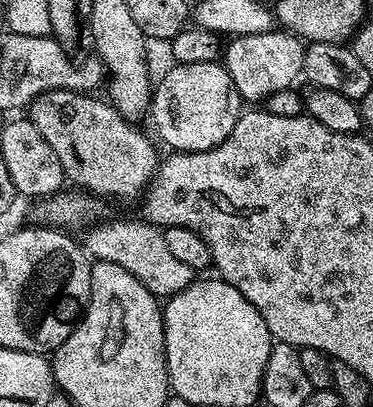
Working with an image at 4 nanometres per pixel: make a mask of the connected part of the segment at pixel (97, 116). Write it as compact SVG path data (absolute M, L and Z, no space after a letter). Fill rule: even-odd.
M68 89L43 93L31 102L29 119L49 139L49 147L61 159L64 178L75 184L72 186L96 198L116 197L119 201L142 198L154 181L161 160L161 153L155 150L156 142L151 142L136 122L118 113L110 100L102 101L95 96L99 95Z

